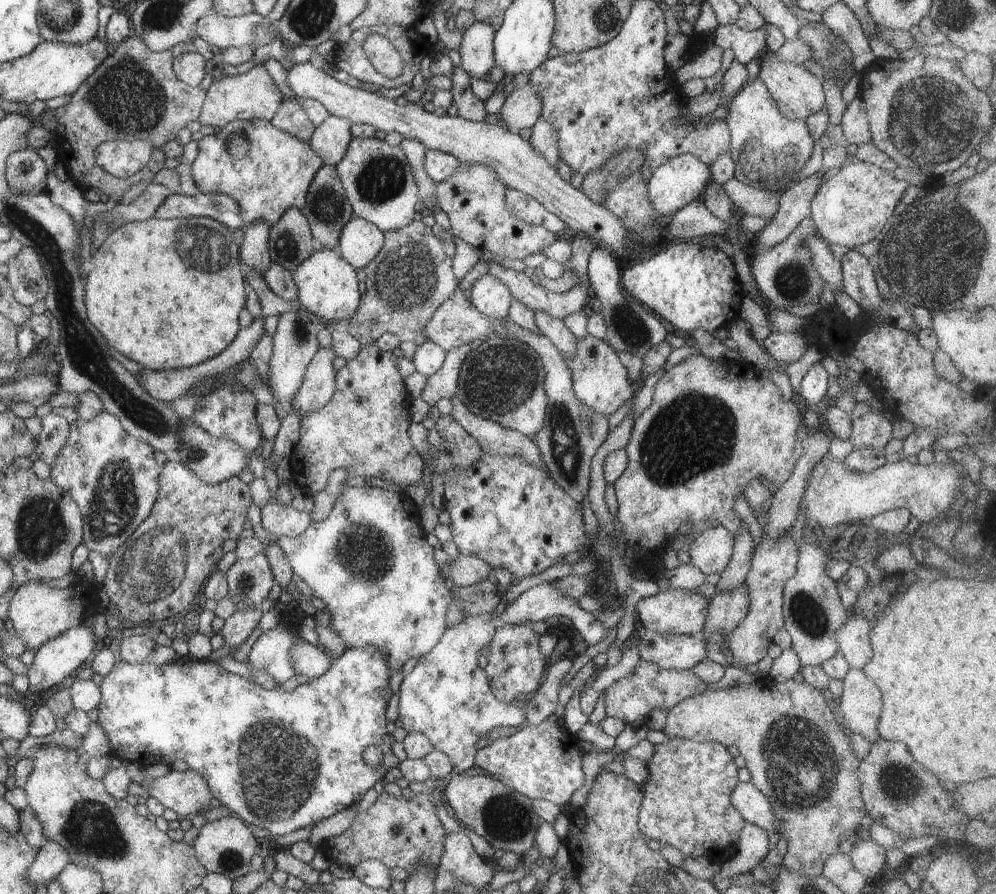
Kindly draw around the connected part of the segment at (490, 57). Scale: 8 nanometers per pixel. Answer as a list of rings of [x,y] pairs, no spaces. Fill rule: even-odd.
[[[475,21],[463,32],[459,53],[463,62],[462,68],[470,76],[488,80],[489,72],[495,66],[495,31],[491,24]]]

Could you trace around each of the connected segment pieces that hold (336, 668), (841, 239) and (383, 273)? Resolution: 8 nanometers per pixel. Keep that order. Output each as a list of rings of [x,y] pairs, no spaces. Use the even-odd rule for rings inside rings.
[[[366,645],[364,647],[354,647],[346,649],[344,654],[337,658],[329,666],[329,669],[320,677],[312,679],[308,684],[298,685],[294,691],[286,692],[280,686],[272,690],[266,690],[259,684],[253,684],[245,678],[230,673],[224,667],[213,663],[210,660],[196,660],[190,656],[178,657],[175,661],[163,665],[153,665],[150,663],[126,663],[117,662],[112,672],[105,676],[100,690],[102,702],[99,704],[98,723],[110,743],[112,755],[119,760],[136,761],[143,767],[151,764],[165,764],[171,766],[175,760],[184,760],[189,768],[199,772],[206,780],[211,790],[212,796],[218,798],[223,806],[230,810],[232,815],[240,817],[246,824],[266,828],[273,836],[284,836],[292,834],[308,824],[317,823],[324,818],[330,818],[332,814],[344,810],[347,806],[352,806],[364,798],[366,791],[372,788],[376,782],[384,780],[384,774],[389,768],[396,768],[399,760],[391,751],[394,742],[393,735],[386,731],[387,718],[386,709],[393,695],[390,691],[389,666],[387,659],[381,654],[379,649]],[[370,745],[380,747],[383,757],[378,766],[370,766],[365,763],[363,752]]]
[[[858,160],[845,164],[820,185],[812,199],[810,217],[814,221],[816,234],[829,245],[840,244],[857,249],[882,234],[908,186],[907,182],[898,180],[876,165]]]
[[[429,220],[412,221],[404,228],[383,233],[385,238],[383,247],[363,268],[366,273],[367,293],[361,296],[359,307],[348,322],[347,333],[358,340],[362,346],[371,345],[384,333],[392,333],[398,338],[409,338],[415,343],[424,342],[426,338],[417,336],[422,334],[419,332],[420,328],[425,326],[438,307],[457,289],[458,280],[452,270],[452,258],[444,253],[442,242],[432,233]]]

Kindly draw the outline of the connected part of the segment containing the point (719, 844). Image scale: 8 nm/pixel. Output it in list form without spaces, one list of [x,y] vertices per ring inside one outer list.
[[[670,737],[667,743],[657,745],[654,756],[647,762],[650,778],[642,785],[643,790],[643,803],[639,810],[639,829],[640,832],[646,838],[652,838],[657,840],[662,845],[669,845],[670,847],[677,848],[685,857],[704,857],[712,862],[723,864],[726,862],[734,853],[739,834],[747,823],[744,817],[732,806],[730,797],[733,788],[739,783],[738,778],[738,767],[734,763],[732,755],[727,746],[720,743],[707,743],[707,742],[696,742],[690,739],[680,737]]]

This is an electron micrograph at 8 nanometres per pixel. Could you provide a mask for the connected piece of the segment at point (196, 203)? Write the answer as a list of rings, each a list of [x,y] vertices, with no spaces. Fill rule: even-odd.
[[[200,193],[196,196],[169,194],[155,216],[159,219],[212,218],[233,231],[245,226],[239,204],[222,193]]]

